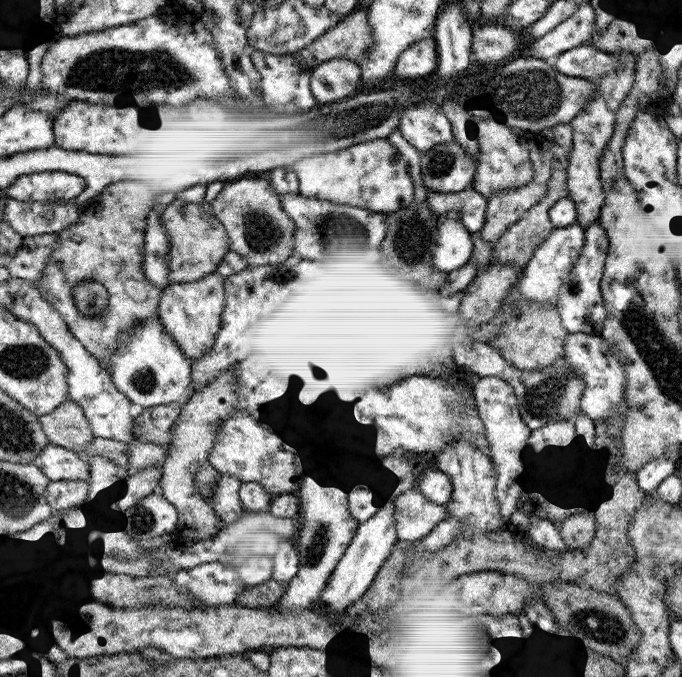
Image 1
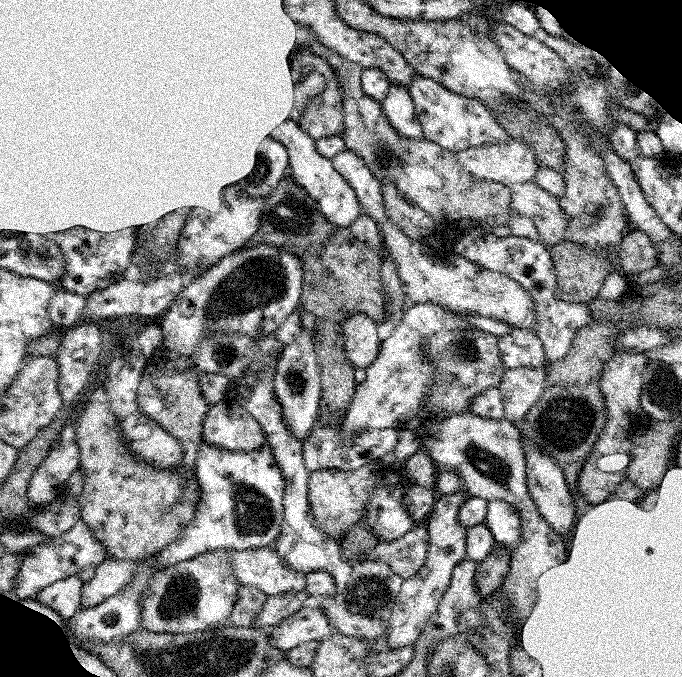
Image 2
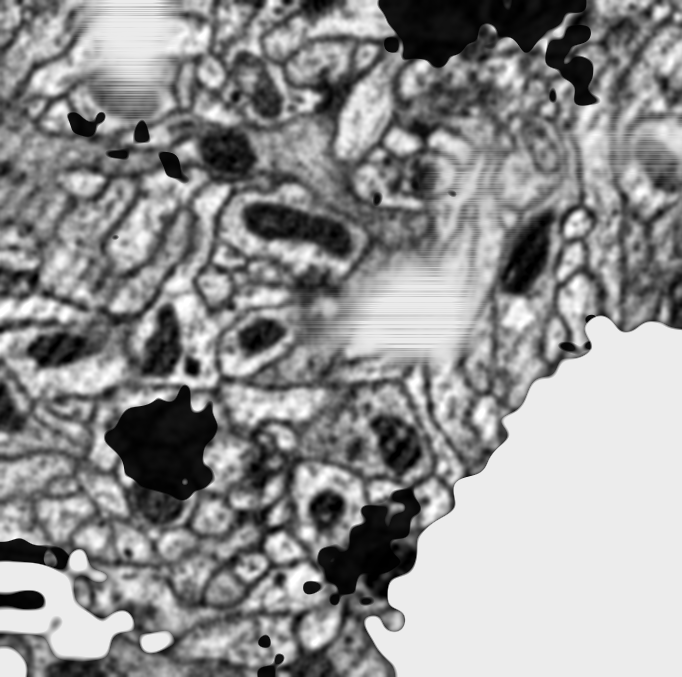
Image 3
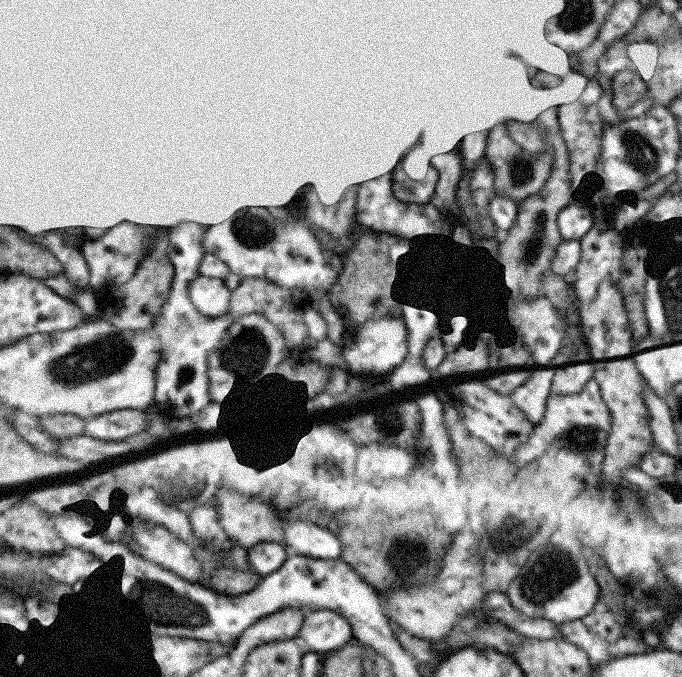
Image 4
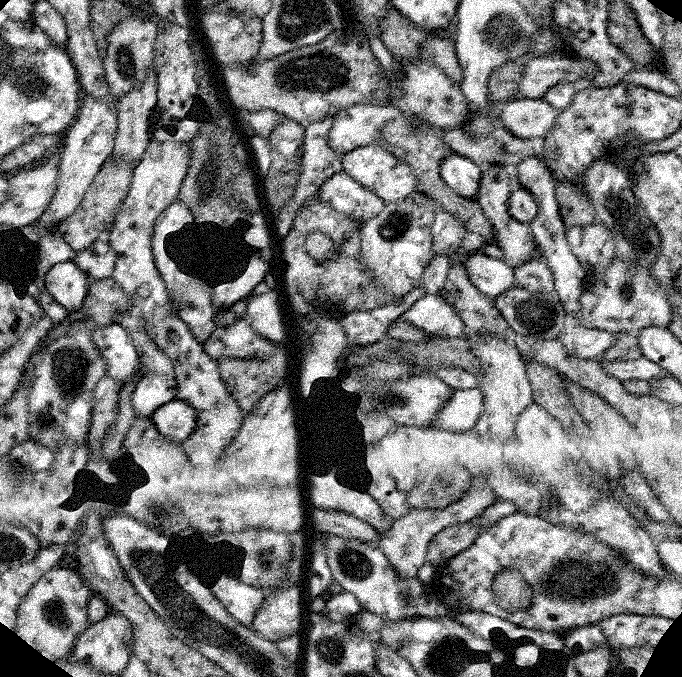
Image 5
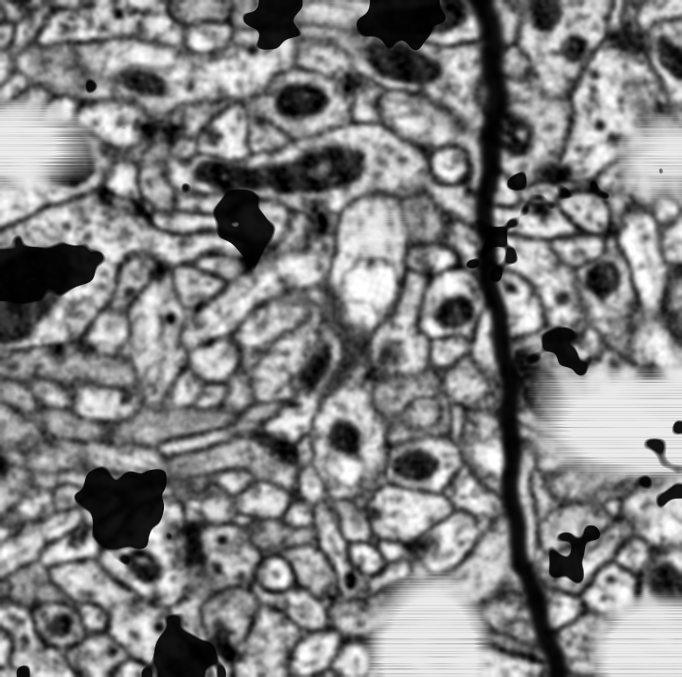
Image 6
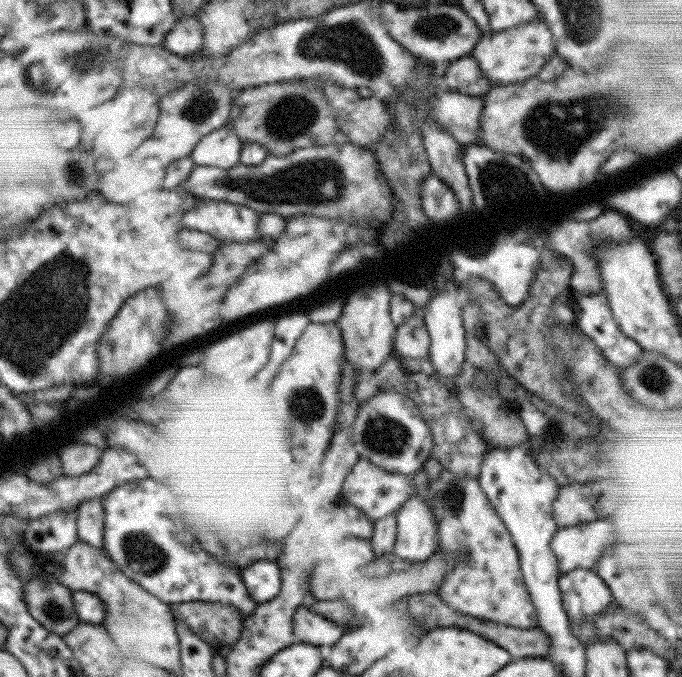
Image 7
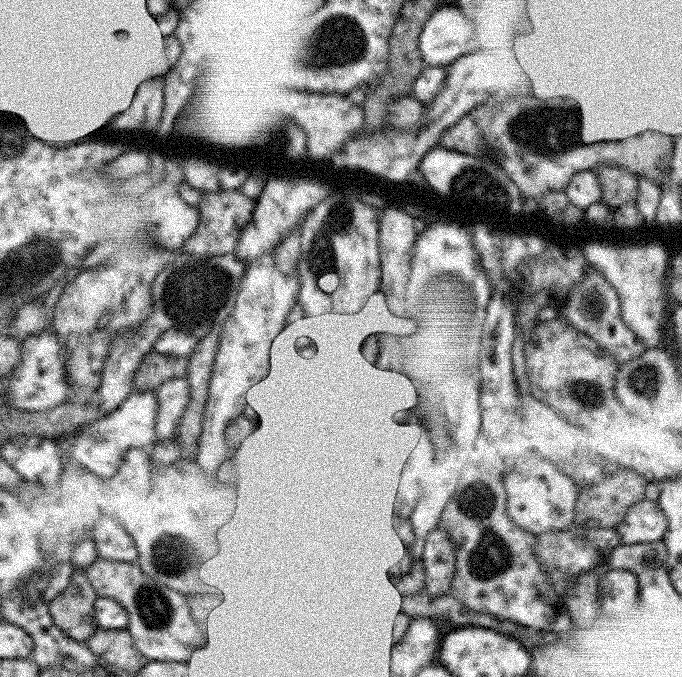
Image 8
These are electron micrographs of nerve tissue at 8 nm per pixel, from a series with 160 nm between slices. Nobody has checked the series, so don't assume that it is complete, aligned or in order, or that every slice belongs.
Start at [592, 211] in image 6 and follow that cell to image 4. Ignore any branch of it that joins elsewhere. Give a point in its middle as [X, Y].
[575, 222]

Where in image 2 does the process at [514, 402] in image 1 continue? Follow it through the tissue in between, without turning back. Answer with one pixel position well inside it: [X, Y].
[527, 261]

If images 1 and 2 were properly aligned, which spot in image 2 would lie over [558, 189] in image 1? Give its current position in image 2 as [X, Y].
[347, 75]

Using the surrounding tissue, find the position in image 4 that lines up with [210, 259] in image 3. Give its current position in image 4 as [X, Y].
[201, 272]

